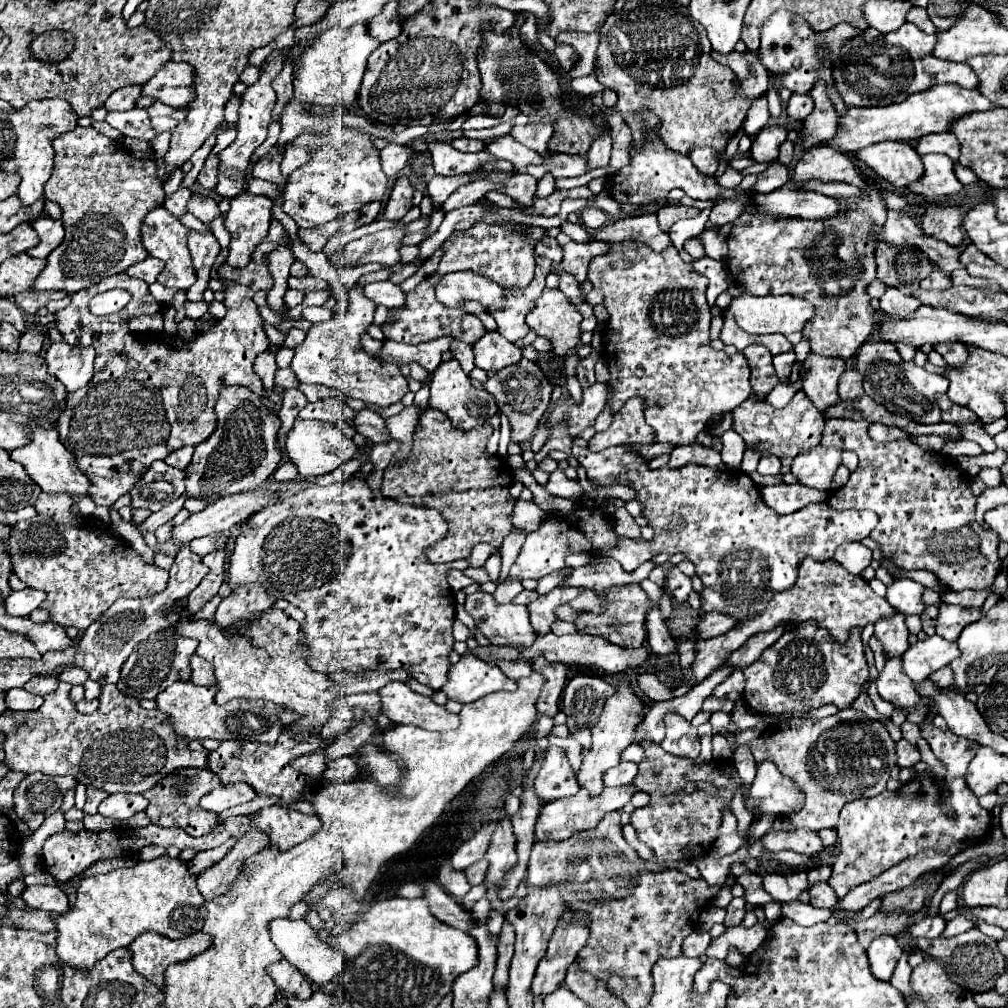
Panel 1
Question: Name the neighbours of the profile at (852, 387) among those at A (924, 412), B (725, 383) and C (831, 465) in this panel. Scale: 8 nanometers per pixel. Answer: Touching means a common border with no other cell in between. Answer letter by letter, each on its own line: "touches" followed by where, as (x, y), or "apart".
A: touches (862, 376)
B: apart
C: apart

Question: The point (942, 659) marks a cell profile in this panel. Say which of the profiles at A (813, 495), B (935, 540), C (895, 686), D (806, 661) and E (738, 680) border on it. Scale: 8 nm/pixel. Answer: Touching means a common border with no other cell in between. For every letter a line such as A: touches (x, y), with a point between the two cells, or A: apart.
A: apart
B: apart
C: touches (904, 671)
D: apart
E: apart

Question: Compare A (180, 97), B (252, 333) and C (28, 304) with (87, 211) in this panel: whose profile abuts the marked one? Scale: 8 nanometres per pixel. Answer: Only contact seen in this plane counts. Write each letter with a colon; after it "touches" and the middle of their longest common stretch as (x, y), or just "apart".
A: apart
B: touches (99, 282)
C: touches (50, 291)

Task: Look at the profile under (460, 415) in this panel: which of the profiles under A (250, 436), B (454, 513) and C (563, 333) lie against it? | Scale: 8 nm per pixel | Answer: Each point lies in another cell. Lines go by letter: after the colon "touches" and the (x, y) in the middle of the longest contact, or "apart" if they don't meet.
A: apart
B: touches (451, 422)
C: apart

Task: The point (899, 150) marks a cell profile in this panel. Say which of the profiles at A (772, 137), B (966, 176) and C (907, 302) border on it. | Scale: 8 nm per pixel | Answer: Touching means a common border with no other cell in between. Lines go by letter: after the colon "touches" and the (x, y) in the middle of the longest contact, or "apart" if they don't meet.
A: apart
B: apart
C: apart

